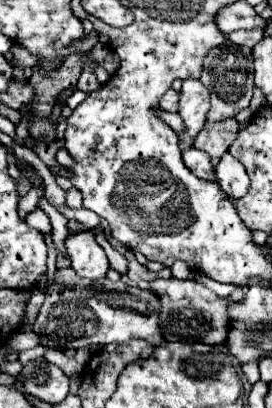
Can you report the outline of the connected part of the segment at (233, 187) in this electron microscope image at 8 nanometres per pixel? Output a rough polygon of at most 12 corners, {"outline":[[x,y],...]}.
{"outline":[[230,152],[216,178],[222,192],[238,200],[248,192],[246,168]]}

